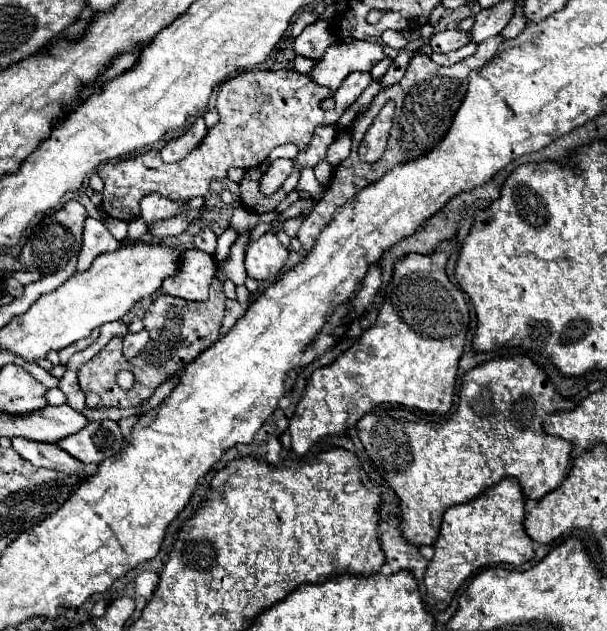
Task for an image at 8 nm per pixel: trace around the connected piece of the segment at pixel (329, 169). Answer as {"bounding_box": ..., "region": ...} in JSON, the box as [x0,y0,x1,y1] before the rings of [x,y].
{"bounding_box":[314,160,333,185],"region":[[[323,160],[314,168],[314,174],[322,185],[327,185],[333,173],[333,167]]]}

